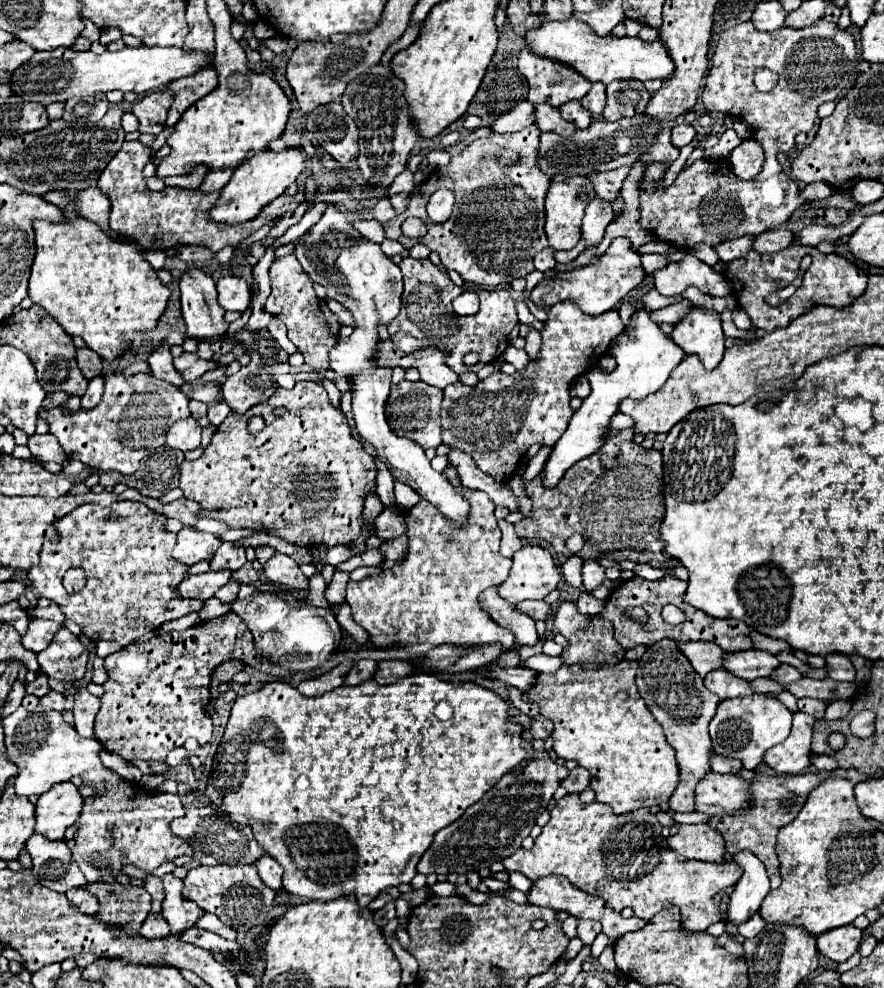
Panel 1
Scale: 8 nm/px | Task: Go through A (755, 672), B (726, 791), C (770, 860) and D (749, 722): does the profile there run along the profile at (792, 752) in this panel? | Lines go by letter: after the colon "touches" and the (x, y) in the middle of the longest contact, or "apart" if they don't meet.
A: apart
B: apart
C: touches (789, 774)
D: touches (783, 740)

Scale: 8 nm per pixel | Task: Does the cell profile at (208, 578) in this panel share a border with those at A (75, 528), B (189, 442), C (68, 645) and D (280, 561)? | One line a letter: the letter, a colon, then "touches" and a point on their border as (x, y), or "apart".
A: touches (177, 586)
B: apart
C: apart
D: apart

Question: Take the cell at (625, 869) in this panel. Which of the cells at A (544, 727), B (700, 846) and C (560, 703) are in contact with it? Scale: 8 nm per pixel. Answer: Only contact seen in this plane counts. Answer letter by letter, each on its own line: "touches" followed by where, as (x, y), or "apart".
A: apart
B: touches (696, 859)
C: touches (618, 813)

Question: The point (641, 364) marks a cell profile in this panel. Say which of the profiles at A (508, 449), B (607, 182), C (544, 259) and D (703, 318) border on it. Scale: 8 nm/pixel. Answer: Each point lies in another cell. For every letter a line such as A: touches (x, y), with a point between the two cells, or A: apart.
A: touches (565, 429)
B: apart
C: apart
D: touches (677, 344)

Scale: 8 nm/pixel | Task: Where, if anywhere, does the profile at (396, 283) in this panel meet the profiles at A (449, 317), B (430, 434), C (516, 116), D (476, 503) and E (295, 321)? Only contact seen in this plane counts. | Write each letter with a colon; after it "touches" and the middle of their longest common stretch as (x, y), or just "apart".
A: touches (401, 295)
B: touches (390, 427)
C: apart
D: touches (458, 494)
E: touches (302, 267)

